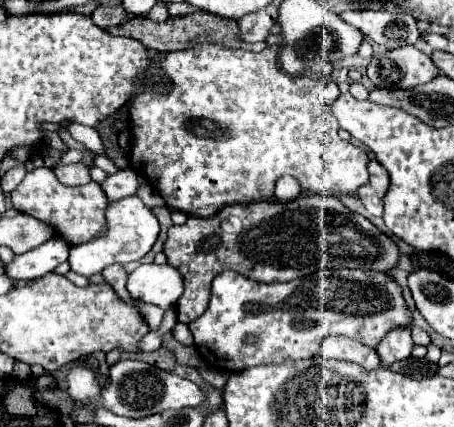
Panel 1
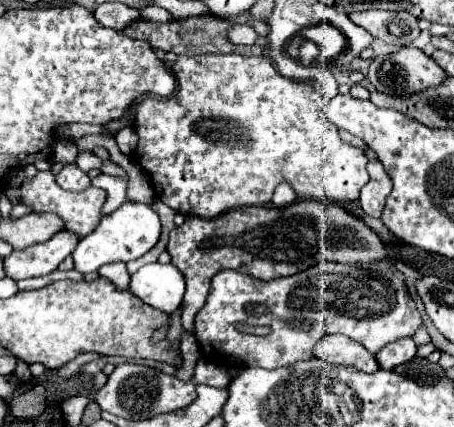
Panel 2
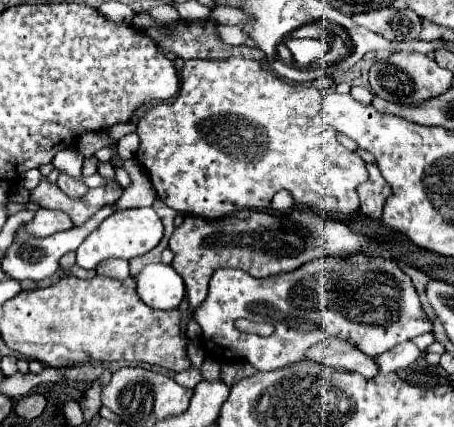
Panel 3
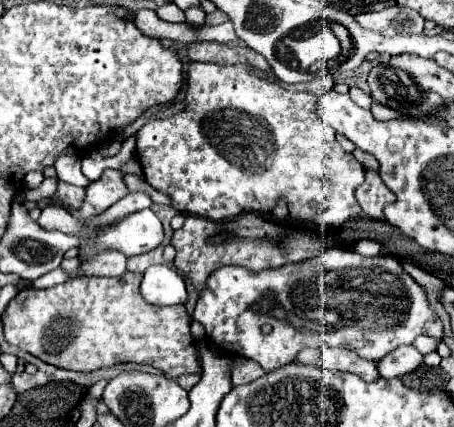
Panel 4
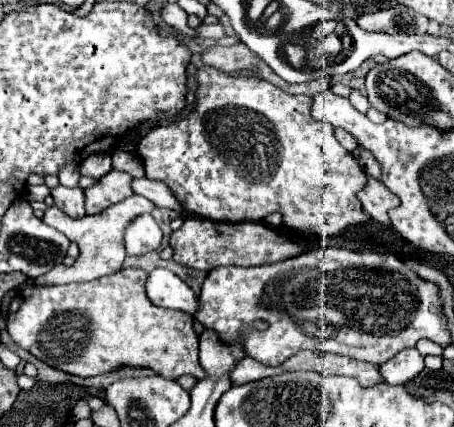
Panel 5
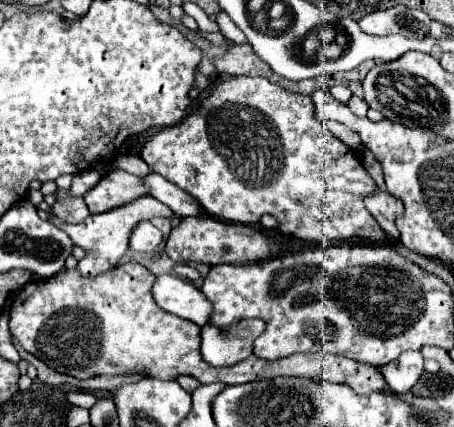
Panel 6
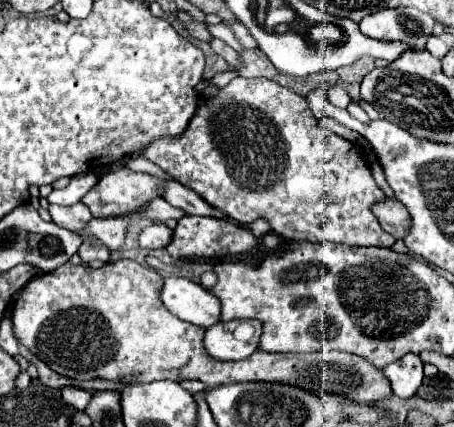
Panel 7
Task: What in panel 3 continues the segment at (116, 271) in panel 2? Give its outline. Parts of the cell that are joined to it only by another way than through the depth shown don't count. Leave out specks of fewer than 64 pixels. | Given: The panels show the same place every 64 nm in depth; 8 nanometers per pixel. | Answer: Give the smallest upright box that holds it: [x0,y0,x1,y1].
[94,258,130,280]

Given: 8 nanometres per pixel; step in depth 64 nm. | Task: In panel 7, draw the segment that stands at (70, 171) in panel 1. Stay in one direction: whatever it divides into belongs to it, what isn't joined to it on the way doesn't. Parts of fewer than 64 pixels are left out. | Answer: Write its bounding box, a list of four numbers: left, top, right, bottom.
[50,204,92,232]

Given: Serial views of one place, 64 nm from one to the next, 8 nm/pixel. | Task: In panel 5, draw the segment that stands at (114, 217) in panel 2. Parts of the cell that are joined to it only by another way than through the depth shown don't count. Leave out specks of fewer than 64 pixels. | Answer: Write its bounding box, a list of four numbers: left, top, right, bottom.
[124,214,162,254]

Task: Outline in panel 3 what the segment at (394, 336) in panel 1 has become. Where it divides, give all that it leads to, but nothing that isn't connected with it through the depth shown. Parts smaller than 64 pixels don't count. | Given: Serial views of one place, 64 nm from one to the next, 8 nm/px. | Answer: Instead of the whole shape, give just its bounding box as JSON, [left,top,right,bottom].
[376,342,420,374]

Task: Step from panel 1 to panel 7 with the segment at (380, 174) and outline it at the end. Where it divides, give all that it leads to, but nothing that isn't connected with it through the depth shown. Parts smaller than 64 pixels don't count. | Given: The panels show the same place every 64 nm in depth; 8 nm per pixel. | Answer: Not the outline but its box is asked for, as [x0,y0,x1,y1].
[372,200,412,238]

